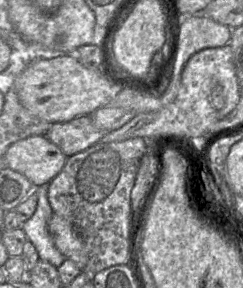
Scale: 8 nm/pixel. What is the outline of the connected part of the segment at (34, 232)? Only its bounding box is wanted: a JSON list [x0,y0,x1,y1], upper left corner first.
[22,183,66,267]

